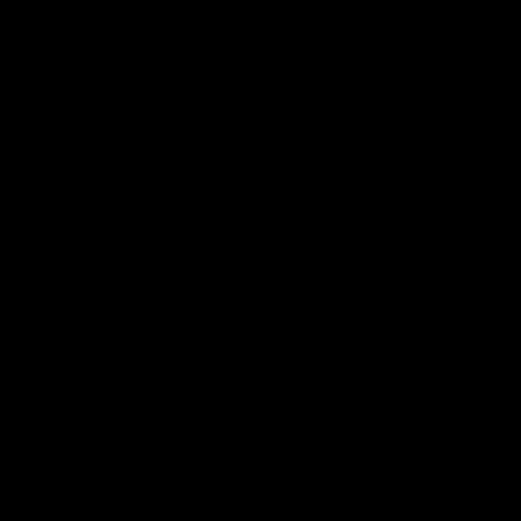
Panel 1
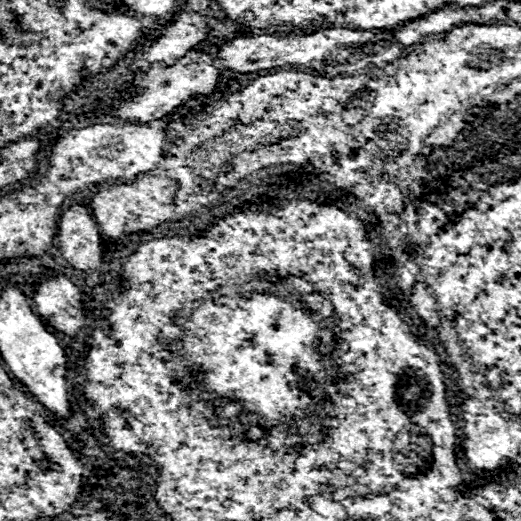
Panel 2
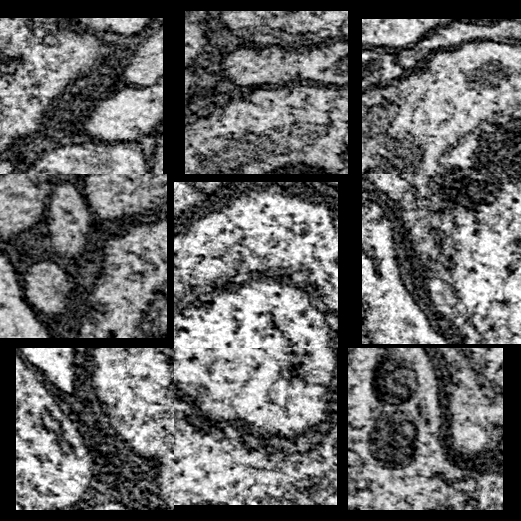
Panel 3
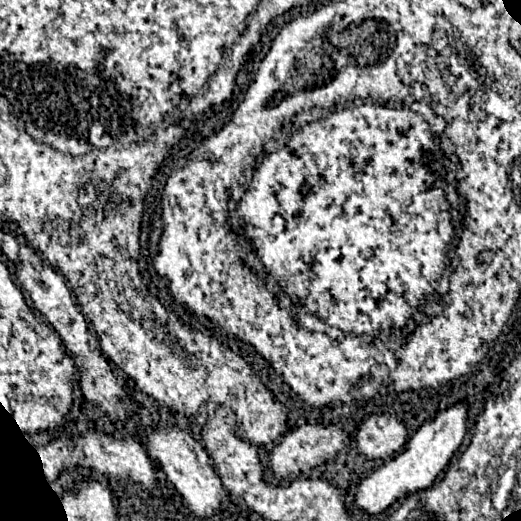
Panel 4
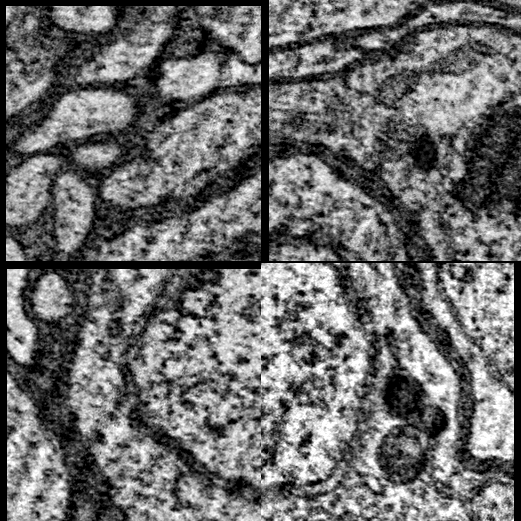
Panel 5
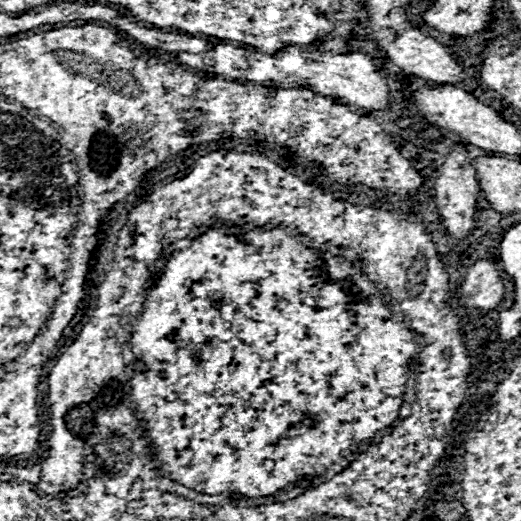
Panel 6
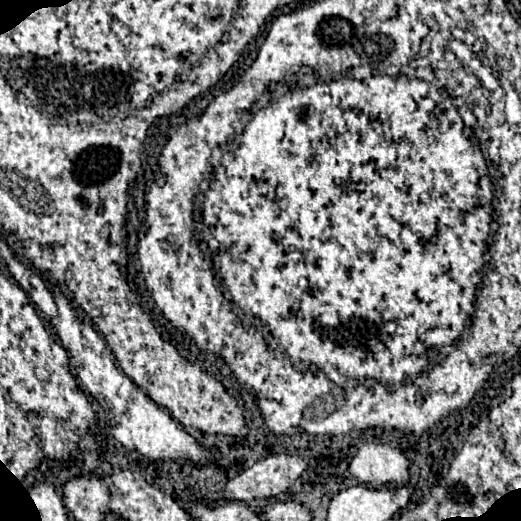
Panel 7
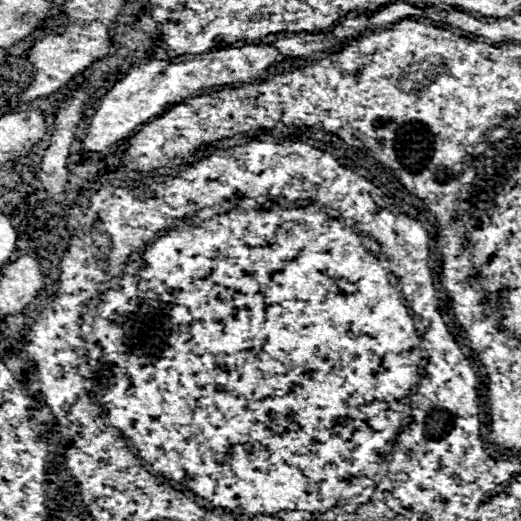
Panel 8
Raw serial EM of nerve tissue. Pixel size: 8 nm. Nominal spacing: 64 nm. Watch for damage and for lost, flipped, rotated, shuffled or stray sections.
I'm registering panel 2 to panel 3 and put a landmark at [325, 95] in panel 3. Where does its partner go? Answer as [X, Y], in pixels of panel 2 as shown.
[315, 85]

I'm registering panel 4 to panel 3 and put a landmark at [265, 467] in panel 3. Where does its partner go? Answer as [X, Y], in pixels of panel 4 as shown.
[455, 149]

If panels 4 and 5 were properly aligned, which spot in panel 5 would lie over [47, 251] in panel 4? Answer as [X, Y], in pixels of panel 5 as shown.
[370, 73]

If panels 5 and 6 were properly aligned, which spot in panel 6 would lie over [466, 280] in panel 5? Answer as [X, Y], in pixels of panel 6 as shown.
[47, 278]

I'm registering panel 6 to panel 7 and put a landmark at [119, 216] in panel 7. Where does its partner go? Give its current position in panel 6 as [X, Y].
[161, 149]

